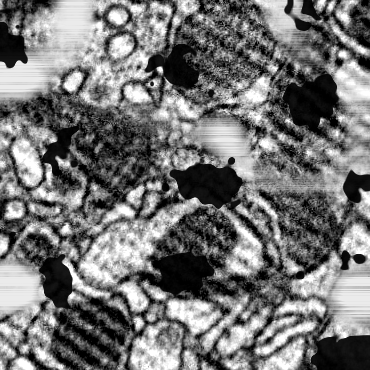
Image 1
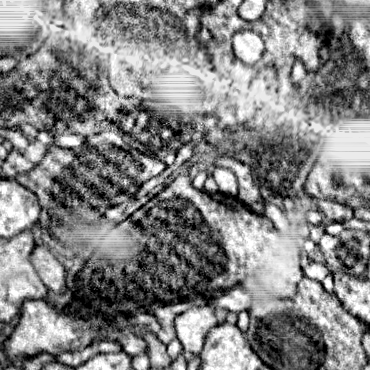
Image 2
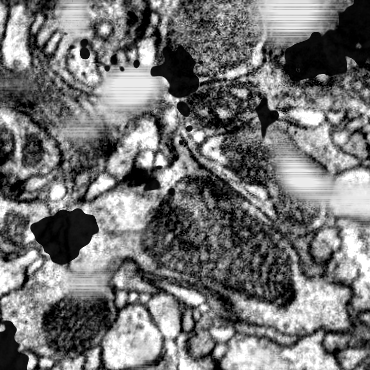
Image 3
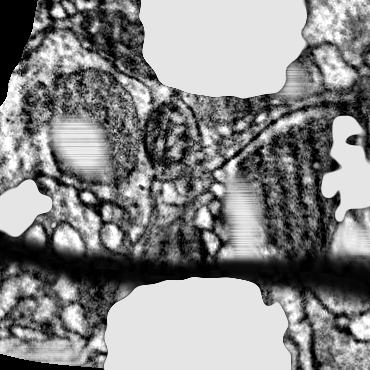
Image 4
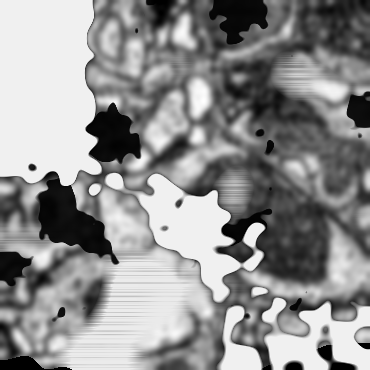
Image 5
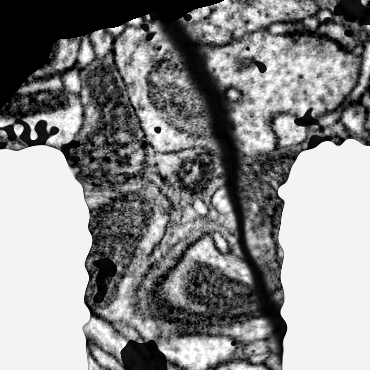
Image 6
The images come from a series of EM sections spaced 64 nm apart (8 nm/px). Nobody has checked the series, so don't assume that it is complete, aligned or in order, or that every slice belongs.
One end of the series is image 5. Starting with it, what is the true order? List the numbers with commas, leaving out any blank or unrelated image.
5, 3, 2, 4, 1, 6

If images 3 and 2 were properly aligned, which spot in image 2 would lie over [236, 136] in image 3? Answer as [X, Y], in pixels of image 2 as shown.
[135, 155]

